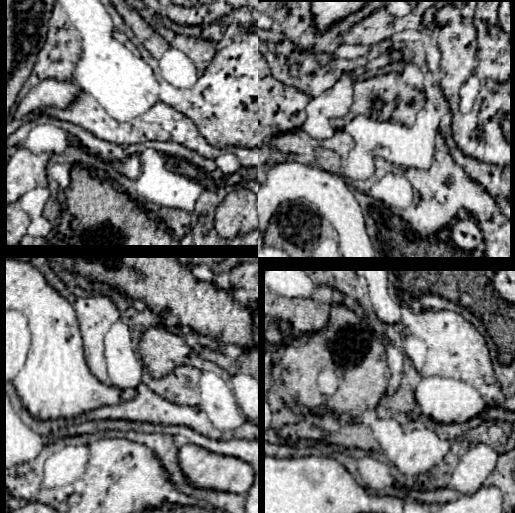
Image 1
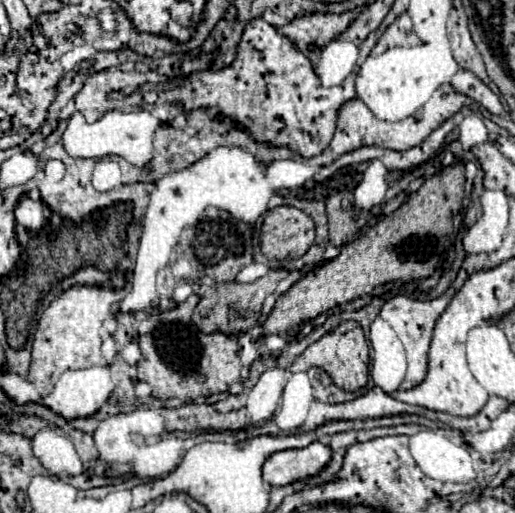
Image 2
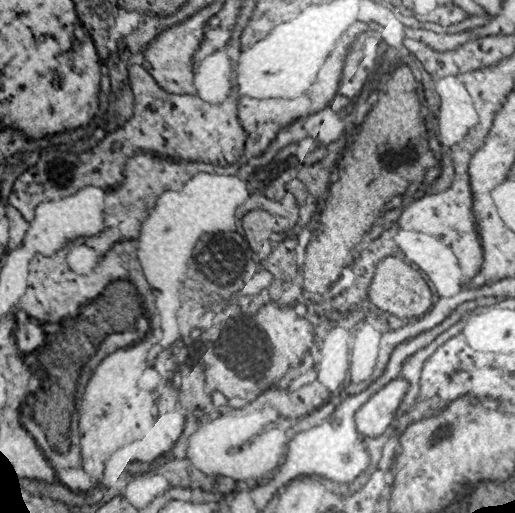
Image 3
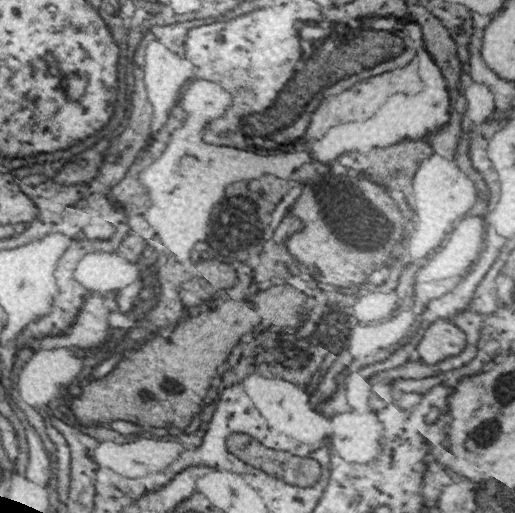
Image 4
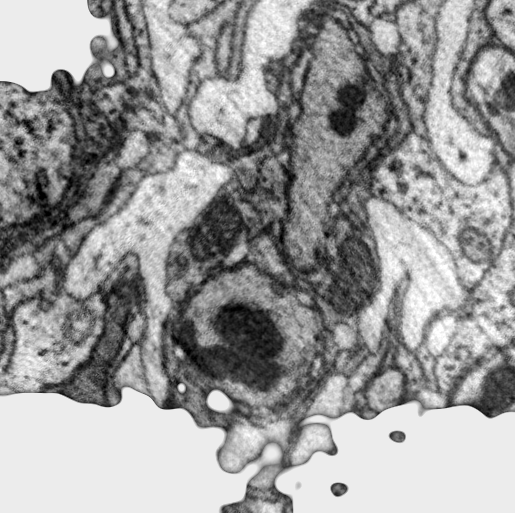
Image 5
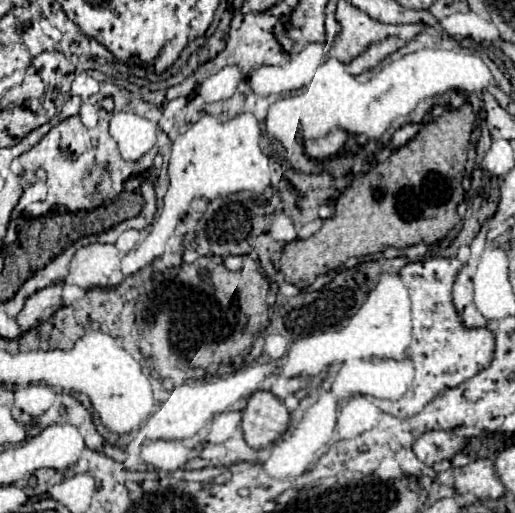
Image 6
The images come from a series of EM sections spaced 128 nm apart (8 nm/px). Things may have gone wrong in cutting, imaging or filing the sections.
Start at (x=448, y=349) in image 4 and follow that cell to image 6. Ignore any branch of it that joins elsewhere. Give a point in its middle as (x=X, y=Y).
(x=266, y=418)

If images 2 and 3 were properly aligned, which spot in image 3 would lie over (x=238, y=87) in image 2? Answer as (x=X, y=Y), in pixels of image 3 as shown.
(x=154, y=136)

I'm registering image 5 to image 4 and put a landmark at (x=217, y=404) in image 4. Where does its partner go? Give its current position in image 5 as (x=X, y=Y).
(x=381, y=166)

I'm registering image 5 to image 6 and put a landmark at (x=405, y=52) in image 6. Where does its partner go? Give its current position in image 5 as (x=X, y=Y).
(x=234, y=13)

